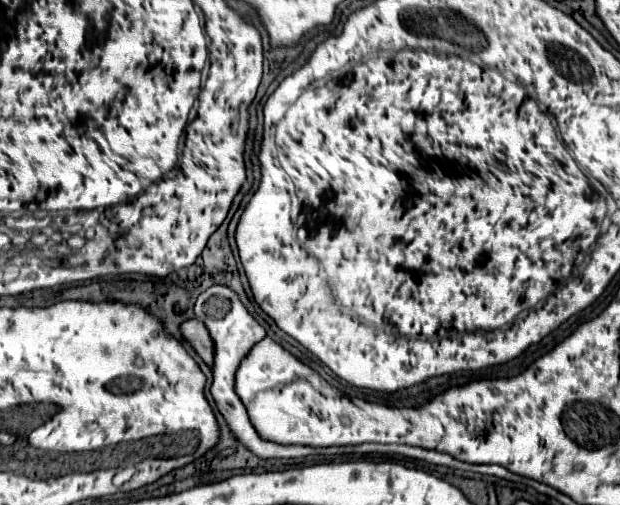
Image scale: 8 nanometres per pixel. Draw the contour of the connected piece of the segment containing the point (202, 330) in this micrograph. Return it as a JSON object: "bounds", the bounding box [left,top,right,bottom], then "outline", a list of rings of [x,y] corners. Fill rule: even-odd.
{"bounds":[181,320,215,366],"outline":[[[187,320],[181,324],[181,332],[183,336],[189,340],[189,344],[197,350],[197,354],[209,364],[213,366],[213,356],[215,356],[215,344],[213,338],[207,330],[207,326],[199,320]]]}

